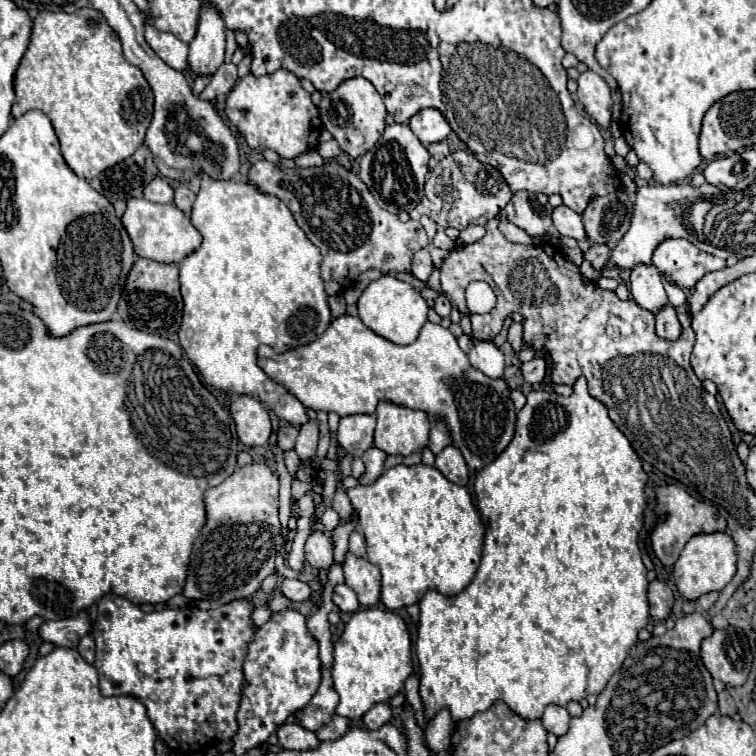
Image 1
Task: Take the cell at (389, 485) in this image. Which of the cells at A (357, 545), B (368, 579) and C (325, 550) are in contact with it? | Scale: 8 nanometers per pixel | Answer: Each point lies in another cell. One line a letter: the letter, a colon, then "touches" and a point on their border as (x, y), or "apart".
A: touches (364, 539)
B: touches (380, 575)
C: apart

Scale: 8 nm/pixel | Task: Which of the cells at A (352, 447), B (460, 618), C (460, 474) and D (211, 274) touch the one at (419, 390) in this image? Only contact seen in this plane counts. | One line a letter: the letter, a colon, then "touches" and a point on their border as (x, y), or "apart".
A: touches (358, 413)
B: touches (506, 446)
C: touches (462, 456)
D: touches (282, 352)

